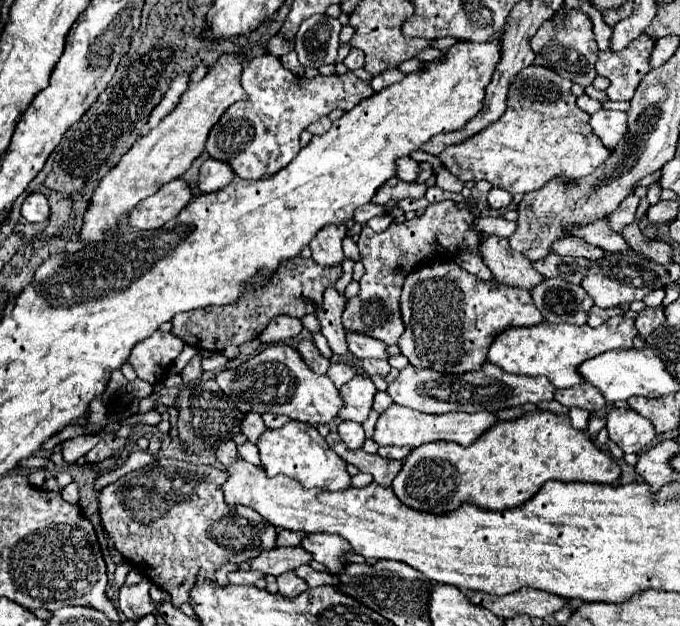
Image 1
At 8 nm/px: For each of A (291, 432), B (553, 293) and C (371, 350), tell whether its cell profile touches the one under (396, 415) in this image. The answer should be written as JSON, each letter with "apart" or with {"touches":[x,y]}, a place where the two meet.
{"A":"apart","B":"apart","C":"apart"}

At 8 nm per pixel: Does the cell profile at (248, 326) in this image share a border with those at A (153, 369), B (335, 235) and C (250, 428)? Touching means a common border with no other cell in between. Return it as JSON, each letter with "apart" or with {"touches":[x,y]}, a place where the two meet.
{"A":{"touches":[179,336]},"B":{"touches":[322,265]},"C":"apart"}

